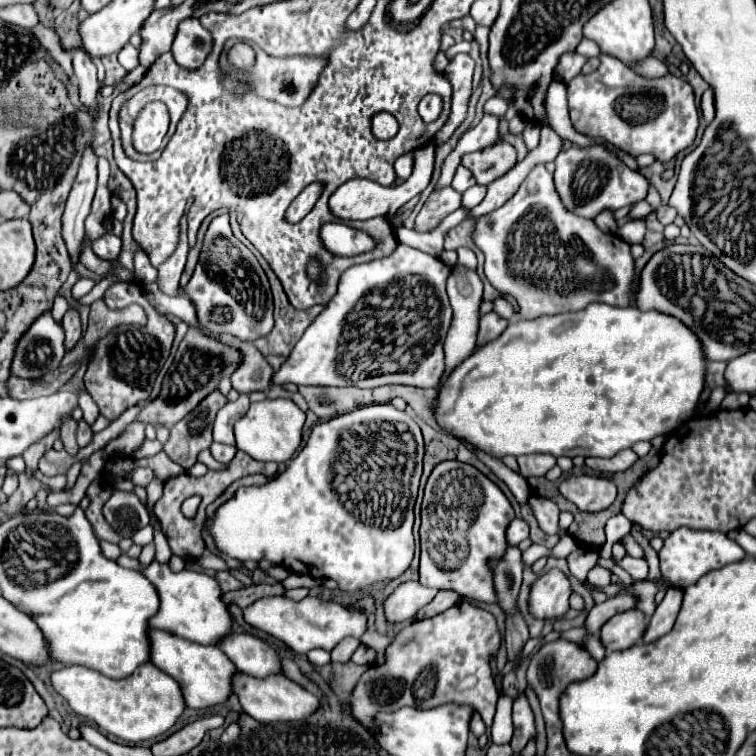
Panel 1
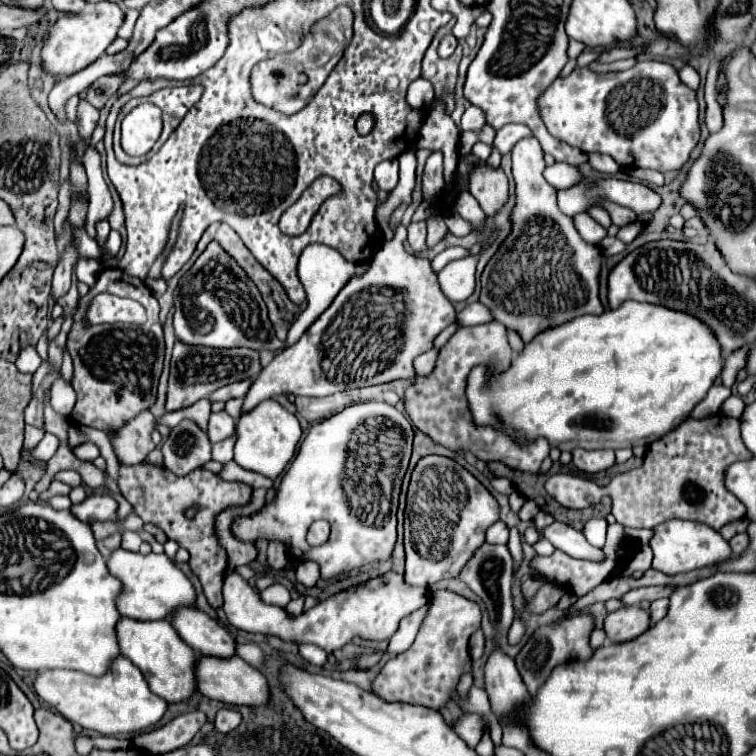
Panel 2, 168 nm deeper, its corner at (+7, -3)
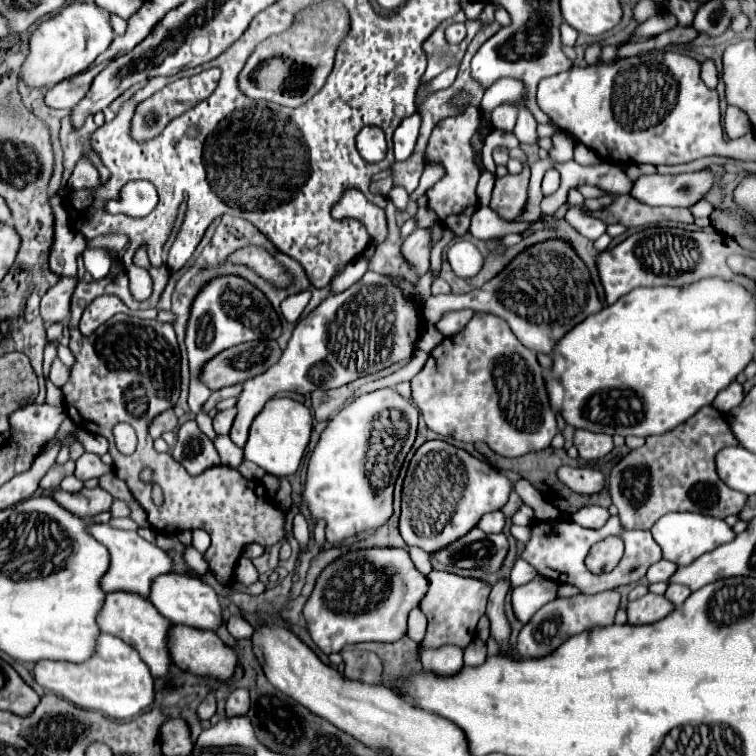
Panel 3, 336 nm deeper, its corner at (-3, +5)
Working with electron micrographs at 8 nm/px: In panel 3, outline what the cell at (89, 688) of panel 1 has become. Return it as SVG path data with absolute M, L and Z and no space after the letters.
M100 634L96 638L94 656L90 656L86 662L72 664L58 660L38 660L34 664L32 676L42 688L70 700L80 708L98 710L114 720L130 720L154 702L154 680L148 666L134 648L110 634Z

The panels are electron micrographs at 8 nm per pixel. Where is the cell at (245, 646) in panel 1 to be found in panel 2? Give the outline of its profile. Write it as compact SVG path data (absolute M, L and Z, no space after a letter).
M198 608L196 612L176 612L176 616L172 616L172 626L178 630L180 638L202 656L236 656L236 640L226 632L226 628Z

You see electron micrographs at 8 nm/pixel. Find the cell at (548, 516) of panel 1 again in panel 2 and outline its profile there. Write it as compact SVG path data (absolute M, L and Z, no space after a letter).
M554 522L550 526L546 526L542 530L544 538L550 540L558 550L566 552L568 556L572 558L578 558L578 560L606 560L606 554L600 550L600 548L594 548L592 544L588 544L588 540L584 538L582 532L574 530L572 526L568 524L562 524L562 522Z

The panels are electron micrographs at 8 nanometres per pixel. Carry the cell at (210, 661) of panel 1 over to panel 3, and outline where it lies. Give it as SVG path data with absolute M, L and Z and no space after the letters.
M122 590L108 592L104 598L104 604L102 604L102 610L96 616L96 624L102 632L112 634L112 636L120 636L126 644L136 648L140 658L148 664L154 678L168 674L172 660L168 660L166 634L168 634L172 622L168 622L164 616L160 616L160 612L156 608L152 608L152 604L146 598L136 596L132 592L122 592Z

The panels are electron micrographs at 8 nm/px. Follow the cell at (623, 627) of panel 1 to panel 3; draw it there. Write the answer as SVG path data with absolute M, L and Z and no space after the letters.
M648 592L640 600L628 602L628 622L630 624L650 624L666 618L674 610L674 604L666 596Z

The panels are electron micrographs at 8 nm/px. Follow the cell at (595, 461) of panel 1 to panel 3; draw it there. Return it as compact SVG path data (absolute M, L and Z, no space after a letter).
M576 430L574 446L578 448L578 454L582 460L598 460L614 448L612 438L608 434L596 434L590 430Z

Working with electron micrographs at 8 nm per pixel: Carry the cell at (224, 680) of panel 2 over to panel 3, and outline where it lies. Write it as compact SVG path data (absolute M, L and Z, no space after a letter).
M174 624L168 632L168 654L174 666L178 666L184 672L190 672L200 678L220 678L226 680L234 674L236 668L236 652L226 646L214 632L210 630L198 630L192 626Z

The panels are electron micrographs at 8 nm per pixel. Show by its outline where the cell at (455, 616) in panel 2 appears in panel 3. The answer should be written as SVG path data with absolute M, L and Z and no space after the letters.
M436 570L428 574L428 582L430 582L430 588L420 602L420 608L428 618L428 632L420 648L438 648L444 644L466 648L474 640L476 624L480 616L486 612L490 584L484 580L458 576L452 572L436 572Z

